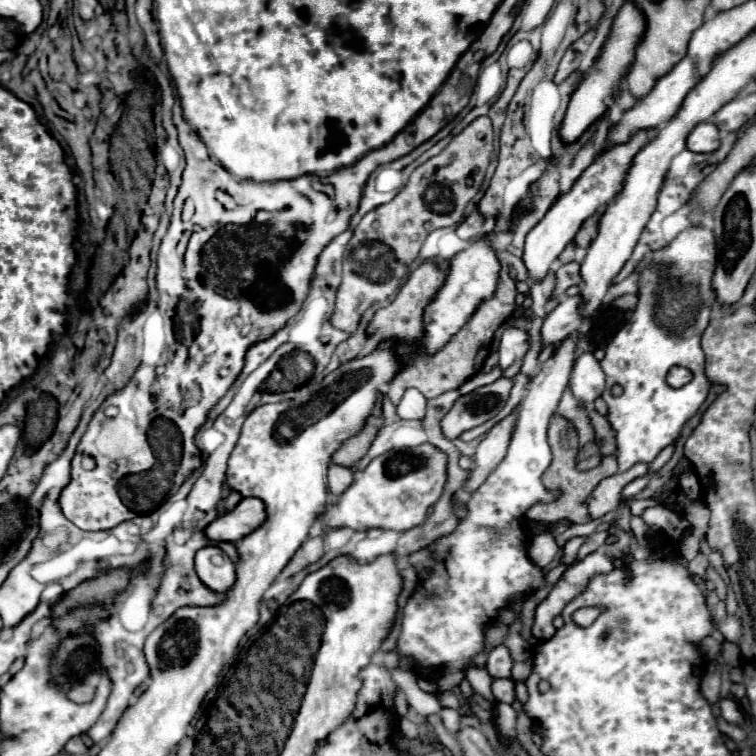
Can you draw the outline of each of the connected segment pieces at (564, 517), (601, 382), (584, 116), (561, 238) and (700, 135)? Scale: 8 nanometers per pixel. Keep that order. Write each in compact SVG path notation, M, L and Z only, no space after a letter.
M553 415L551 423L549 423L549 445L553 451L553 461L547 467L547 471L543 473L541 481L545 485L547 491L557 493L557 497L549 503L533 503L533 507L527 509L525 517L539 521L539 523L557 523L557 521L569 521L569 523L587 523L587 509L585 509L585 499L591 495L591 491L597 487L597 483L601 479L605 479L607 475L615 475L617 473L617 461L615 457L605 457L601 461L599 467L591 469L591 471L577 471L575 469L575 455L577 455L577 435L575 429L571 427L571 423L567 419L561 419L557 415Z
M585 351L577 357L571 371L571 391L573 395L591 405L597 397L601 397L605 389L605 373L601 371L599 361L591 351Z
M627 1L611 23L611 31L609 31L609 35L605 39L605 45L601 49L599 71L591 73L591 75L585 75L583 81L579 83L579 87L575 89L575 93L571 95L565 119L563 119L561 129L559 129L559 135L561 135L563 141L567 141L567 143L575 141L593 121L597 121L605 113L605 109L607 109L605 97L615 91L615 87L621 83L621 79L629 71L629 67L635 59L635 47L637 47L643 31L645 31L645 19L643 19L641 11L631 1Z
M639 131L631 137L629 143L625 145L617 145L609 151L605 151L603 155L599 155L583 173L581 177L575 181L573 189L565 195L561 195L557 199L557 203L547 211L547 215L527 233L527 239L525 239L525 251L523 251L523 263L527 267L527 283L529 285L535 285L535 283L541 283L541 279L545 279L545 275L551 271L551 265L553 261L559 257L559 253L573 241L575 233L579 231L581 223L591 217L601 205L607 205L621 189L621 183L623 183L623 177L629 169L629 163L631 159L635 157L635 153L645 145L647 141L647 133L645 131Z
M699 123L687 137L687 149L695 153L711 153L719 147L719 131L713 123Z

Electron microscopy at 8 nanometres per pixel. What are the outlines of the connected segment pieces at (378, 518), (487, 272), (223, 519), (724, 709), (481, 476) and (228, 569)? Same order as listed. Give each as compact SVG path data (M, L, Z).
M429 443L379 455L363 471L355 471L355 481L331 505L331 513L325 511L319 515L323 533L343 527L353 531L407 531L425 523L427 509L437 503L445 485L445 461L447 457Z
M487 239L471 243L467 249L463 249L461 253L457 253L451 259L451 267L449 267L449 275L447 275L445 285L439 289L435 299L425 309L423 349L427 353L439 351L465 325L465 321L473 315L477 305L483 299L489 299L493 295L495 285L497 285L497 277L499 277L499 261L497 261L493 249L489 247Z
M247 497L241 499L233 511L219 515L205 527L205 537L209 541L229 541L235 543L255 527L259 527L265 519L265 505L259 499Z
M721 699L719 705L721 705L721 717L727 723L735 723L735 725L743 723L743 715L741 715L741 711L733 699Z
M517 407L503 421L499 421L479 443L475 467L471 469L471 477L465 483L465 489L469 493L483 485L493 467L497 467L497 463L501 463L501 459L505 457L505 451L509 449L509 435L513 435L513 423L517 423Z
M203 547L195 555L195 571L213 593L227 593L235 583L235 565L219 547Z

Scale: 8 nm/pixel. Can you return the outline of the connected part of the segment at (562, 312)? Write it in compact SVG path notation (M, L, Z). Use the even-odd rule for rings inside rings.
M569 297L565 303L559 303L545 319L541 327L541 343L543 347L555 345L563 341L567 335L577 331L577 327L583 327L585 321L579 317L579 303L581 297Z

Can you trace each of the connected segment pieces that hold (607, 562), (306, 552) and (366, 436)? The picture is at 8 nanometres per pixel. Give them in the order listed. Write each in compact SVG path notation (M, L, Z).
M593 551L587 557L575 561L567 571L561 575L561 579L555 583L551 593L537 605L535 609L535 623L533 623L533 637L543 641L549 639L555 633L553 617L563 611L563 607L579 595L587 581L597 573L607 573L613 569L611 557L607 557L601 551Z
M313 537L313 539L307 539L299 551L291 557L291 561L285 565L285 569L279 573L279 577L287 579L291 575L295 575L297 571L301 571L303 567L319 561L323 555L323 537Z
M371 415L371 417L365 421L363 429L361 429L357 435L353 435L351 439L347 439L347 441L333 453L333 457L331 457L333 463L345 465L345 467L355 465L355 463L367 453L371 441L375 439L375 435L377 435L377 431L379 431L381 427L383 427L381 417Z

